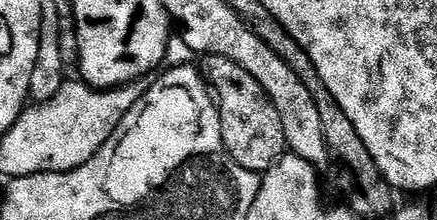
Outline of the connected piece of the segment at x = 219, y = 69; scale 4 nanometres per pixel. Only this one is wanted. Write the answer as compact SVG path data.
M206 55L201 61L200 72L218 107L224 147L240 167L259 175L265 174L288 152L280 111L276 111L264 87L260 87L244 67L232 63L232 59Z

